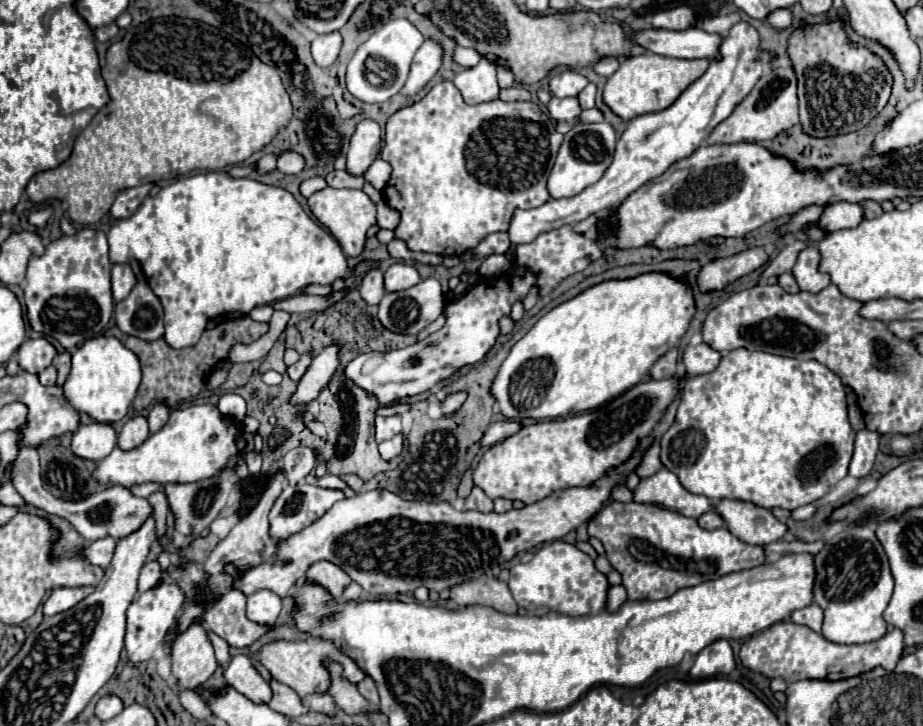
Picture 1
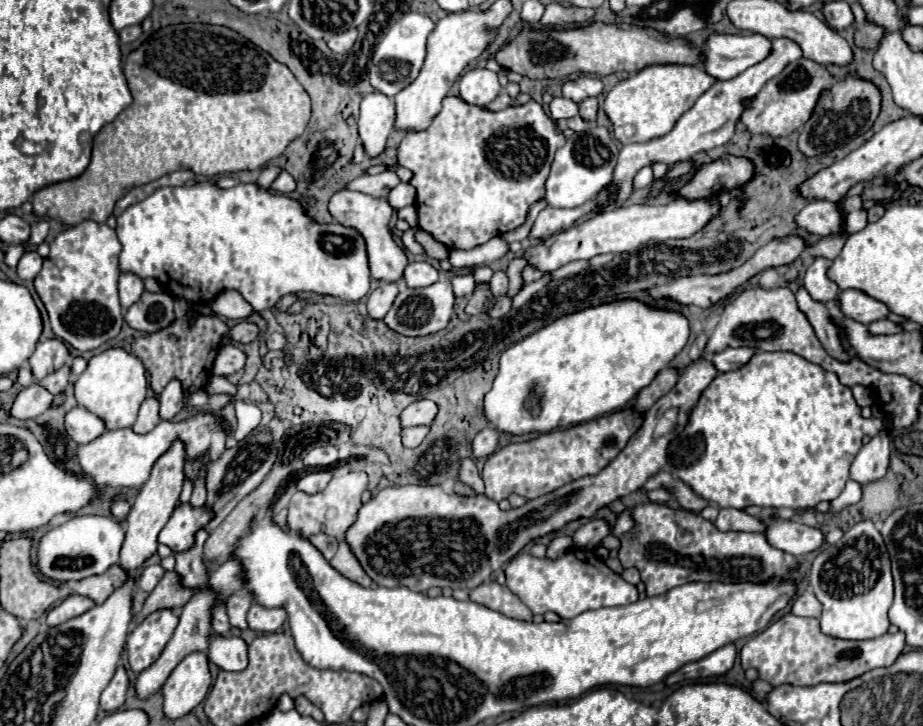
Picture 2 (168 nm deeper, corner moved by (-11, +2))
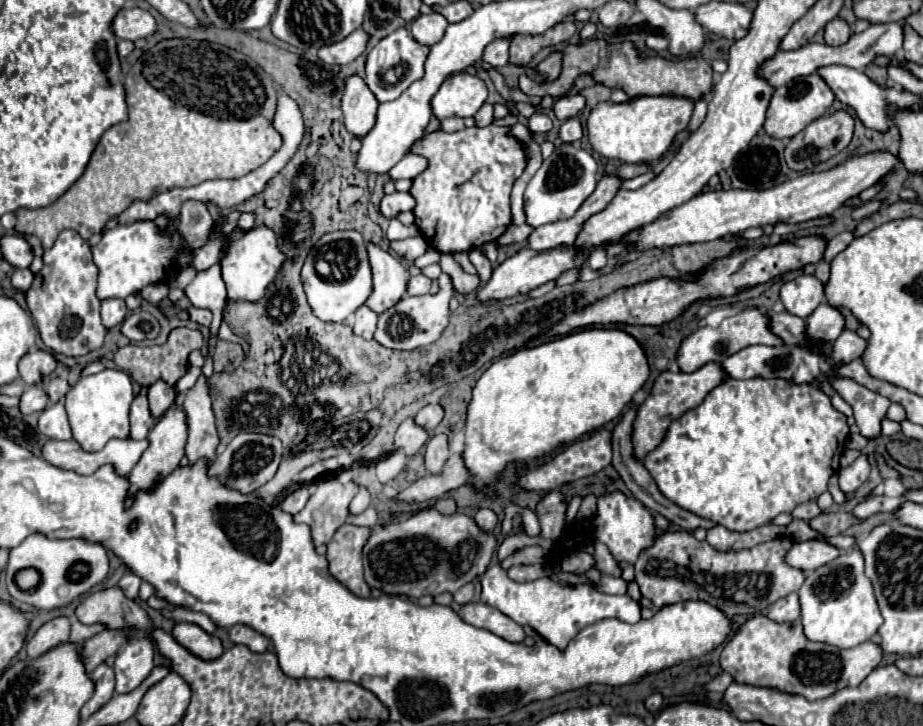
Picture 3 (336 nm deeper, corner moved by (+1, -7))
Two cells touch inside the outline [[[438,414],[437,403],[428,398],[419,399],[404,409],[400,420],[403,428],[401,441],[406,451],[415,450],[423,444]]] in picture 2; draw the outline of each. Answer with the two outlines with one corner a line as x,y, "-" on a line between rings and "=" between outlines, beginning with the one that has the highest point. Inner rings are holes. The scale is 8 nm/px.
428,398
419,399
408,405
400,414
402,428
413,426
431,426
439,414
437,403
=
413,426
403,428
401,441
406,451
415,450
423,444
424,439
430,434
431,426

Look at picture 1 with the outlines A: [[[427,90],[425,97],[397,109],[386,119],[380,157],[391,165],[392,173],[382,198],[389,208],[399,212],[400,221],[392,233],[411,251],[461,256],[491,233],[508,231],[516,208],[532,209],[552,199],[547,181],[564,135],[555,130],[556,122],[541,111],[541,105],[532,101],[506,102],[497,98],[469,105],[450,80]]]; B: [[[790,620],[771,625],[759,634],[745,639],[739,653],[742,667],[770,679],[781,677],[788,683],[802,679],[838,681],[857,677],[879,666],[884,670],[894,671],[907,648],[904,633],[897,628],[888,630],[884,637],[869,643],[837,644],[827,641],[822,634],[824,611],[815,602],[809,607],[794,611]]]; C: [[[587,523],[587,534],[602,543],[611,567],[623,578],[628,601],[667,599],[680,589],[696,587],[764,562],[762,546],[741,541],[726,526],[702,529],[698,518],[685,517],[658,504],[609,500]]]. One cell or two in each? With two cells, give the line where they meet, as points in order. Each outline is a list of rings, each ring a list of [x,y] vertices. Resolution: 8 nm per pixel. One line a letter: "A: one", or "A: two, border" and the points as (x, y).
A: one
B: two, border (790, 622), (803, 624), (814, 632), (821, 634)
C: one

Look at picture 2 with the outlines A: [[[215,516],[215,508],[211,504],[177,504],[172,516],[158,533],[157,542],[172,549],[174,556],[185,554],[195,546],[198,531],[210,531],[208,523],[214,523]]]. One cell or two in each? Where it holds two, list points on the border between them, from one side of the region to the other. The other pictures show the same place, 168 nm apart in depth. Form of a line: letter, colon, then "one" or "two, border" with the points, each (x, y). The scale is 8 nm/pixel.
A: one

